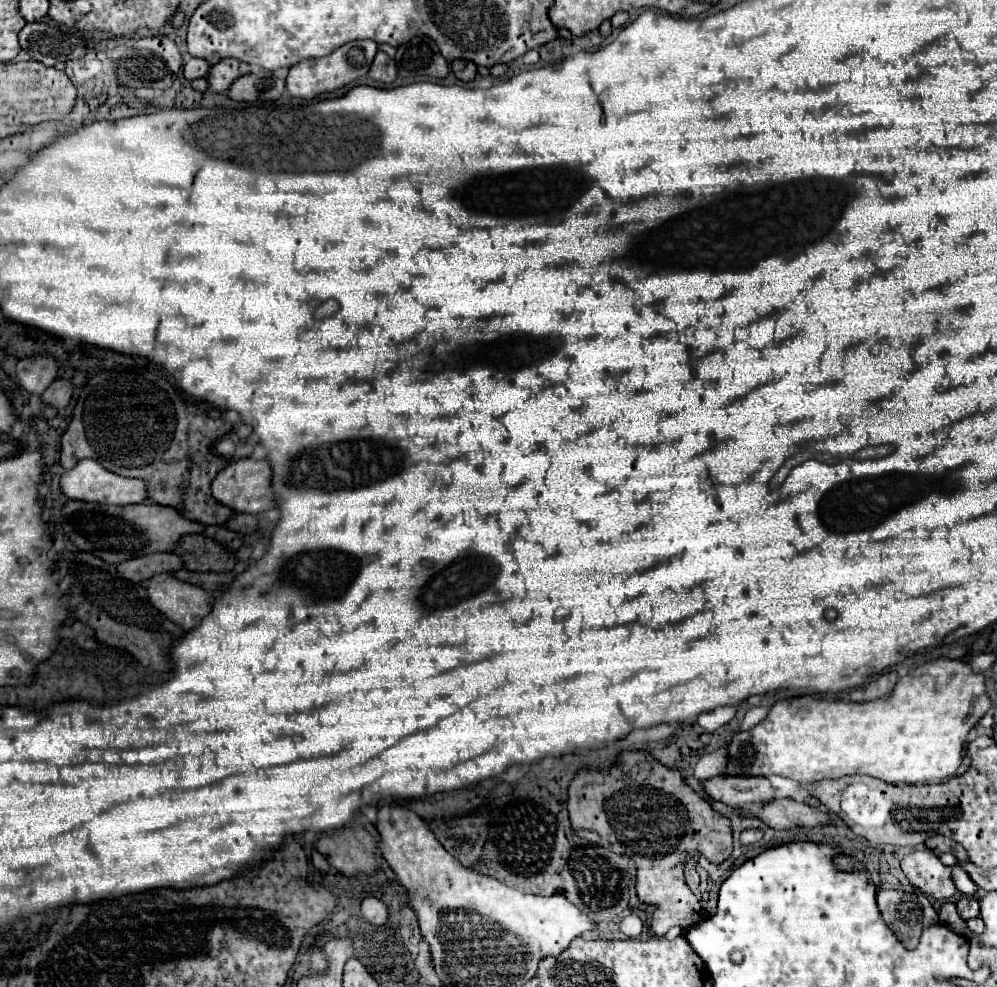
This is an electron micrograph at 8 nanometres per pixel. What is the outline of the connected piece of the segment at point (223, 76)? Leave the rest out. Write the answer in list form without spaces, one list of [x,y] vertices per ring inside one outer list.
[[[226,58],[220,60],[218,64],[214,64],[208,72],[208,82],[212,86],[214,92],[226,92],[232,82],[244,74],[250,72],[250,66],[242,60],[234,60],[234,58]]]

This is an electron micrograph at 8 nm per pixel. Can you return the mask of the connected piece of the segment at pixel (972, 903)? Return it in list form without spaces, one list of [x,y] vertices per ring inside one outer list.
[[[964,896],[956,904],[956,908],[958,908],[962,920],[970,920],[970,918],[976,918],[980,914],[980,906],[978,906],[978,900],[974,896]]]

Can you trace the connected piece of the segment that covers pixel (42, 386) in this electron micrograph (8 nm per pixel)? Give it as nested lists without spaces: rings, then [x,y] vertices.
[[[36,356],[36,358],[24,358],[16,364],[16,378],[18,384],[30,392],[40,396],[56,378],[58,366],[54,358],[50,356]]]

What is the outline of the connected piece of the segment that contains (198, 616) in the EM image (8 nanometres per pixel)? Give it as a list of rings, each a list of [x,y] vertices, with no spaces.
[[[154,574],[150,580],[142,582],[142,586],[152,606],[184,630],[194,628],[210,612],[212,596],[170,574]]]

